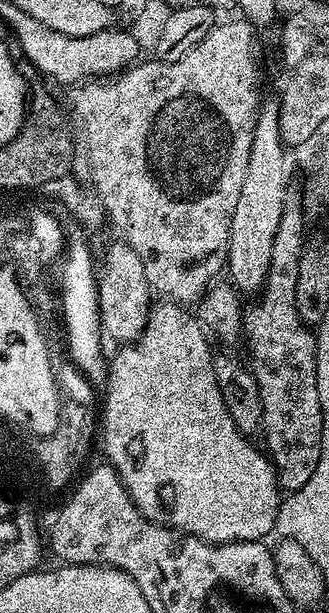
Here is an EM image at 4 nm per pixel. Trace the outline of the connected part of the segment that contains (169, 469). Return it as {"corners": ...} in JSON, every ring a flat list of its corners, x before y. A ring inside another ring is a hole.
{"corners":[[158,301,151,306,150,316,141,335,132,343,119,346,118,352,112,355,108,363,108,378,104,388,106,394,106,408,100,411,100,443,106,450,105,462,114,468,114,472,120,477,120,481,128,489,136,509,146,519,153,523,163,524,175,531,181,531,183,535,191,535,202,539,205,543,243,543,244,541,262,541,269,531,275,530,274,522,278,516,278,504,280,502,280,488,278,486,278,472,274,470,274,464,261,450,250,444,251,440,238,431,229,416,227,406,217,387,216,373,214,372,214,358,210,353,211,340,201,323,193,314,190,315,185,306,173,301]]}

